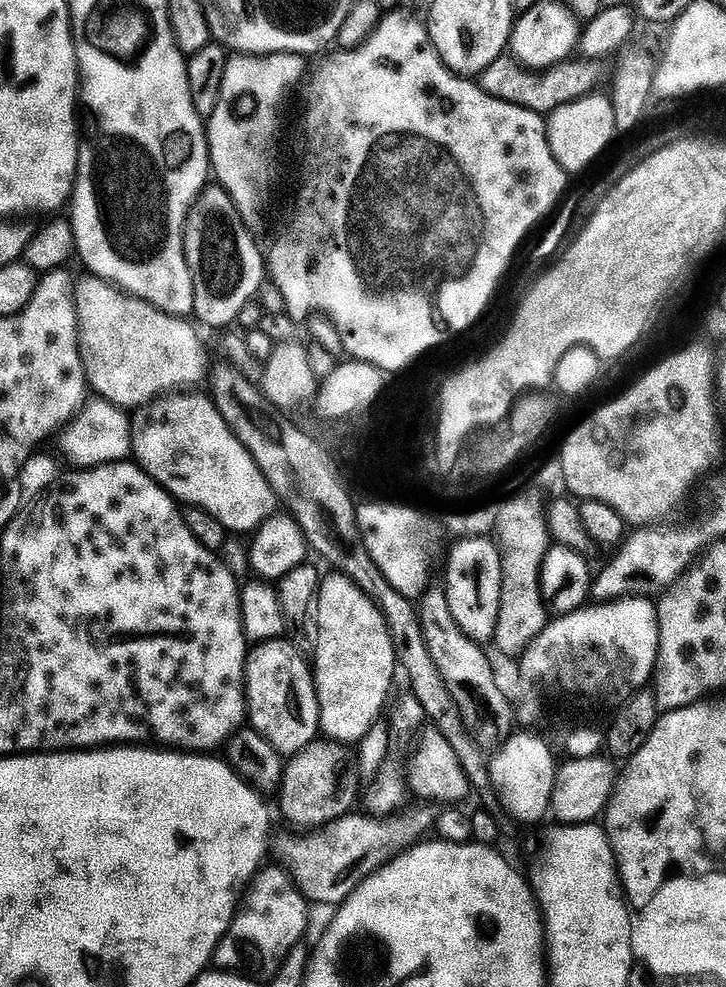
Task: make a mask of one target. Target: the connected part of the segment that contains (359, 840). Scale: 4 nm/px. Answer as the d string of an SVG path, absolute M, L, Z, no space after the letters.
M420 806L424 808L416 808L413 812L408 812L405 816L396 816L400 814L392 814L387 818L373 818L368 816L356 816L357 814L349 814L341 818L341 820L335 820L329 824L323 824L318 828L314 828L305 831L302 835L305 836L280 836L275 837L274 840L274 856L278 859L279 867L283 868L287 872L288 877L292 879L293 884L296 885L296 889L304 895L304 899L316 904L332 904L331 906L339 906L348 899L348 895L353 890L353 885L340 884L340 879L347 874L351 868L356 868L363 862L367 856L372 856L373 869L383 868L389 860L396 859L397 856L402 855L408 851L409 848L415 848L417 844L421 843L425 839L424 836L427 832L433 831L436 822L436 812L431 807Z

